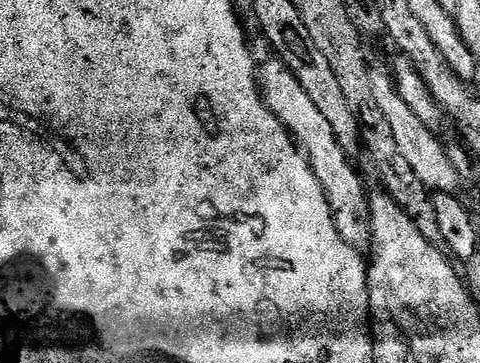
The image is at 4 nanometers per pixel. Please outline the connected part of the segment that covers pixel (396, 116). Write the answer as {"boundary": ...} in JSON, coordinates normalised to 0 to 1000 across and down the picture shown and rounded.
{"boundary":[[[773,196],[771,215],[775,220],[775,259],[783,270],[783,292],[792,292],[800,328],[806,331],[817,355],[817,372],[825,388],[825,413],[833,413],[833,424],[842,424],[842,435],[856,452],[858,468],[871,482],[875,501],[883,501],[883,512],[904,534],[952,532],[956,526],[952,518],[960,512],[967,485],[965,477],[950,468],[950,457],[942,457],[942,446],[929,421],[931,399],[919,397],[904,377],[910,372],[898,353],[883,347],[883,336],[875,336],[875,325],[867,325],[867,314],[858,314],[850,281],[842,281],[842,270],[833,270],[833,259],[821,234],[819,207],[810,196]]]}

